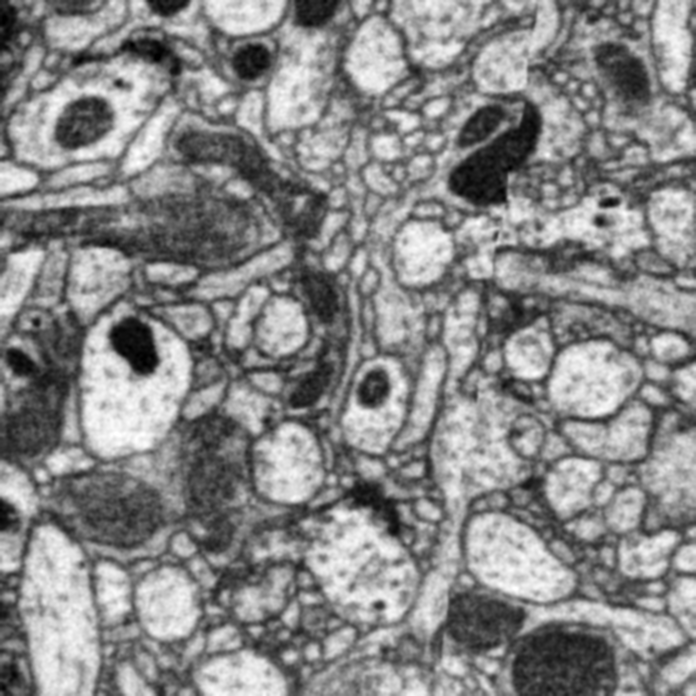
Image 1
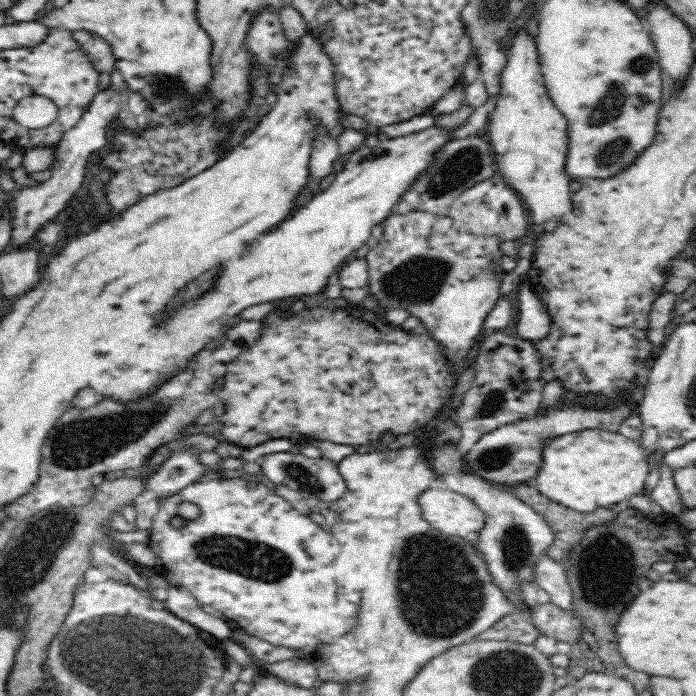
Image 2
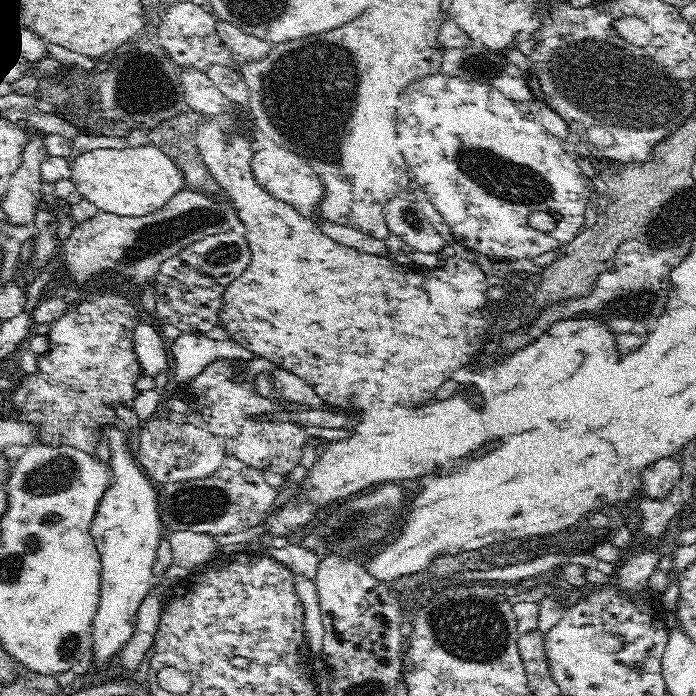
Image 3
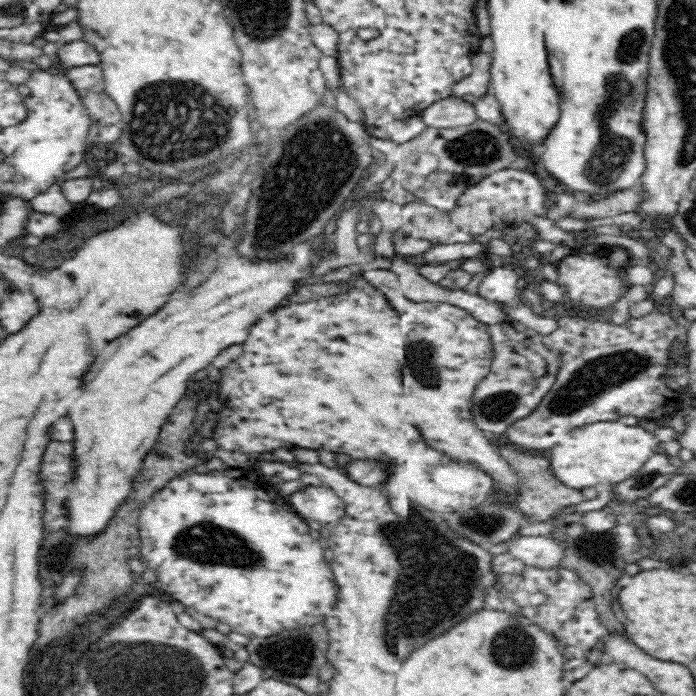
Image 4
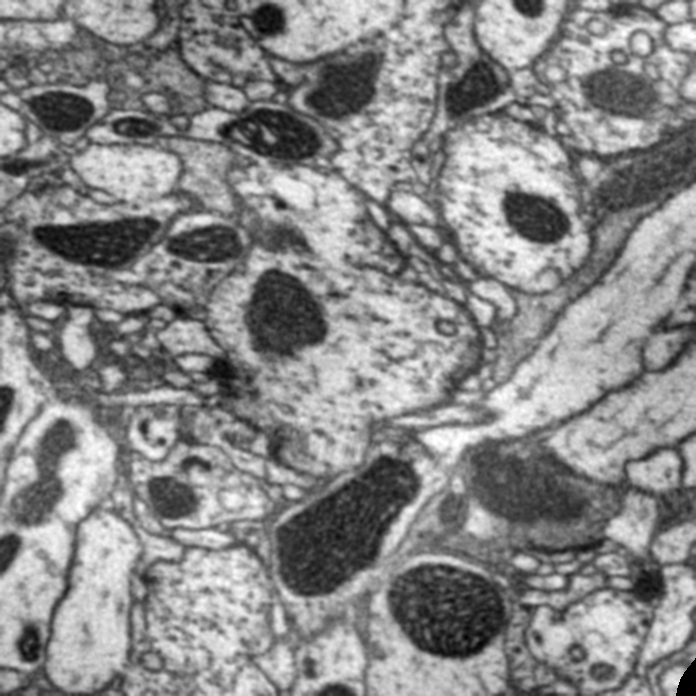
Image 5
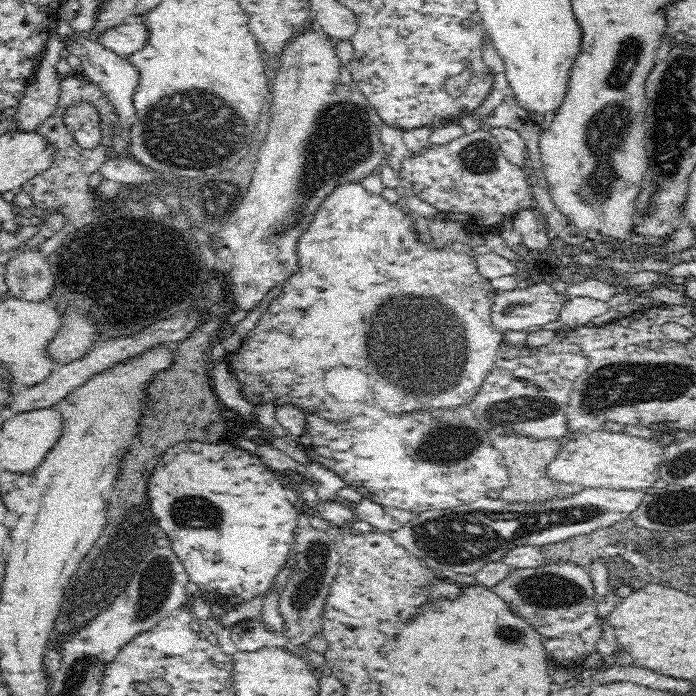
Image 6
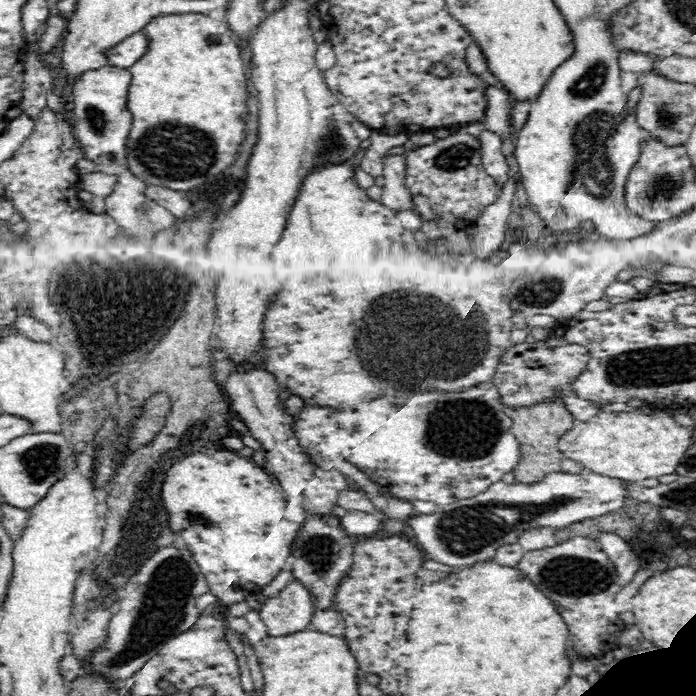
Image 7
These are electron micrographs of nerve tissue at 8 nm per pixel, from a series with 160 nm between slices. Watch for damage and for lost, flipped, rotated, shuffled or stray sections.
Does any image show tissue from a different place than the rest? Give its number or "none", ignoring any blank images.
1

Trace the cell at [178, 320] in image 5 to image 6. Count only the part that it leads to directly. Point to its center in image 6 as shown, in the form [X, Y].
[514, 310]

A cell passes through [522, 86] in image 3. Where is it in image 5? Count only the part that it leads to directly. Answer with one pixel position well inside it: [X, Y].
[476, 85]

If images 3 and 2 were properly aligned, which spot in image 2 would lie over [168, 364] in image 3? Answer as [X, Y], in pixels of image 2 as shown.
[521, 296]

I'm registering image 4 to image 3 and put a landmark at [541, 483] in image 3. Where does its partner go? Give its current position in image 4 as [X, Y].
[131, 265]

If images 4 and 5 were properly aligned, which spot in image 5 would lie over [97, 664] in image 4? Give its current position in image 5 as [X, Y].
[673, 122]

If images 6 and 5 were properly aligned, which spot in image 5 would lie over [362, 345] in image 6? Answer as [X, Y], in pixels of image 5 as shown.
[334, 347]

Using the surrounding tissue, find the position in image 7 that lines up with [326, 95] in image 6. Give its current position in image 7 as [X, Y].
[306, 104]

